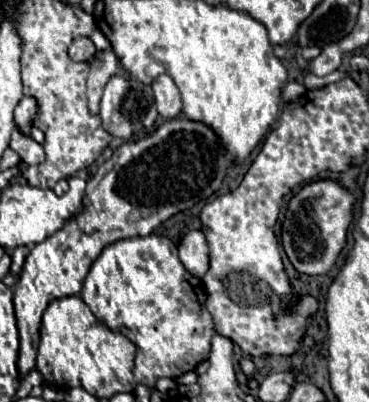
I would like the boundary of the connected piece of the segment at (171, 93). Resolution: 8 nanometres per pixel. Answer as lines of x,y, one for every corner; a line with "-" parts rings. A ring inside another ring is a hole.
161,75
153,81
153,93
155,93
157,111
163,119
173,119
181,113
183,107
181,93
169,75

